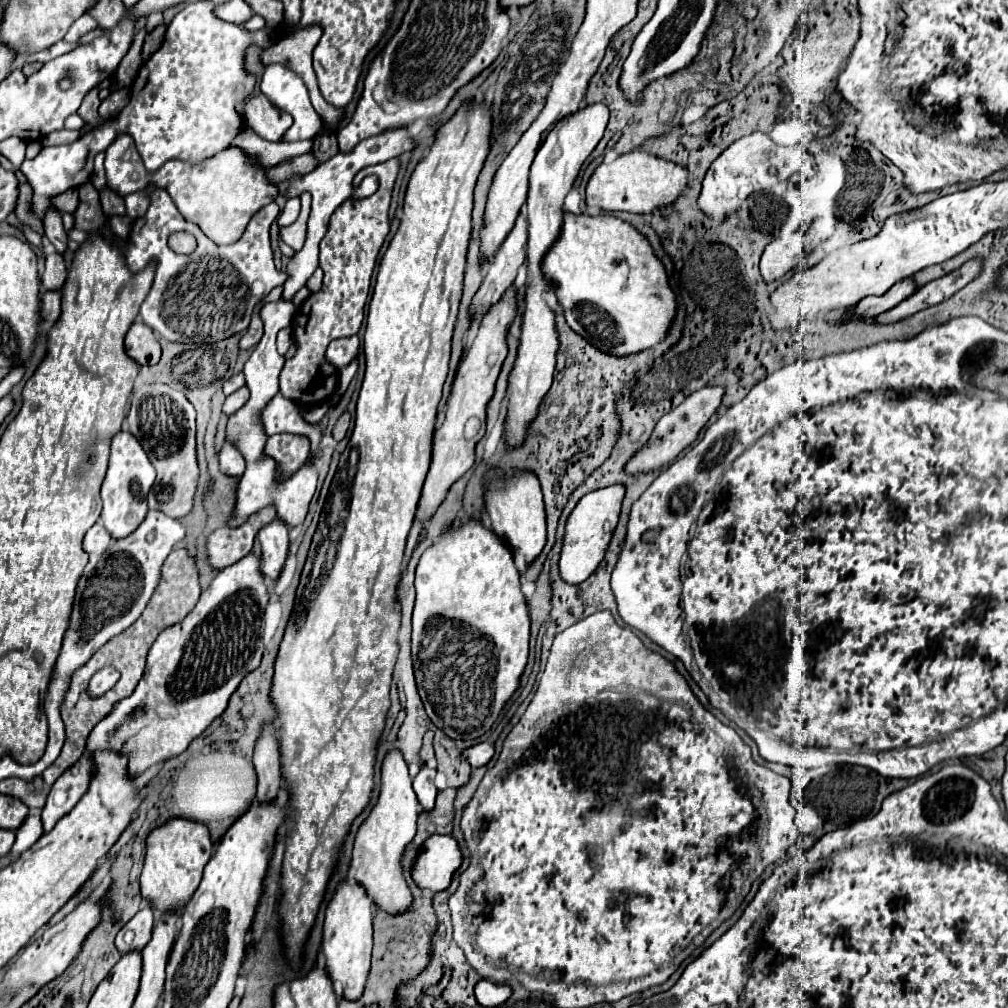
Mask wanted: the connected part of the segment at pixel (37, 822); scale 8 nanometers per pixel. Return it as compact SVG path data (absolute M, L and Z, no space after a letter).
M31 809L27 813L27 819L23 821L23 825L19 827L19 831L15 831L17 839L15 839L15 845L11 849L11 853L15 857L19 857L23 851L27 851L41 835L43 835L43 827L41 827L41 811L35 811Z

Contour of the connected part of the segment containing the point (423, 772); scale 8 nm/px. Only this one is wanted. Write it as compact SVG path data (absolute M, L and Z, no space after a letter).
M425 763L419 769L419 773L415 775L415 779L413 779L413 789L415 789L417 799L419 799L419 803L421 803L421 807L425 811L429 811L433 807L433 803L435 803L437 787L435 787L433 779L435 779L435 769L429 769Z

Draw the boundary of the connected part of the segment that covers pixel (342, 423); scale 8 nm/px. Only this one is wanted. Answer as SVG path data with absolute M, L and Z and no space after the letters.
M343 413L343 415L337 419L335 427L333 427L333 437L335 437L337 441L341 441L341 439L345 437L347 429L349 429L349 413Z

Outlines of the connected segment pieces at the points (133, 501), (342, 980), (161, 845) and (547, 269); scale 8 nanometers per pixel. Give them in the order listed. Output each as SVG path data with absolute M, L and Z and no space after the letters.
M121 429L111 439L109 467L107 467L107 475L103 479L103 487L101 487L101 499L103 499L101 521L113 539L127 537L145 519L147 493L149 493L153 481L155 481L155 469L153 469L151 461L147 459L147 453L143 451L141 443L127 429Z
M345 877L339 881L327 911L325 911L325 925L323 925L323 955L327 963L327 971L335 983L337 995L347 999L359 999L365 987L365 979L371 965L371 947L373 947L373 929L371 929L371 899L367 891L363 891L361 883L351 881Z
M173 817L155 827L145 839L147 853L141 873L141 895L159 911L181 909L203 877L203 867L211 857L211 845L209 831L203 823Z
M565 211L563 235L559 235L559 239L555 239L555 247L547 251L547 259L543 259L543 273L547 279L555 279L555 295L563 307L567 325L605 353L631 355L653 347L665 337L675 317L677 303L661 261L655 257L649 241L619 217L573 215Z

